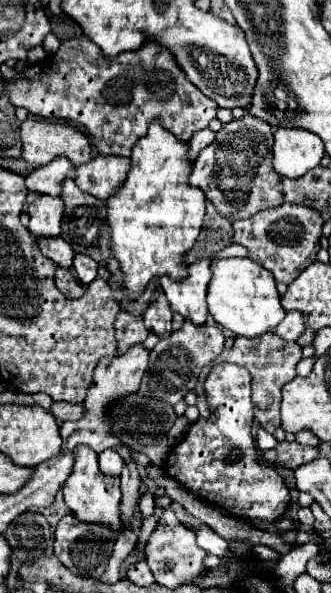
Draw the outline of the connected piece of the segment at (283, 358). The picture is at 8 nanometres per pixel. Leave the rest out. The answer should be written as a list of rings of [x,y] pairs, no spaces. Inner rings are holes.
[[[266,333],[264,337],[236,337],[232,349],[224,353],[214,363],[234,363],[242,365],[252,375],[252,403],[256,421],[268,431],[274,433],[280,425],[280,389],[284,383],[296,377],[296,363],[302,359],[302,347],[296,341],[284,341],[276,333]]]

